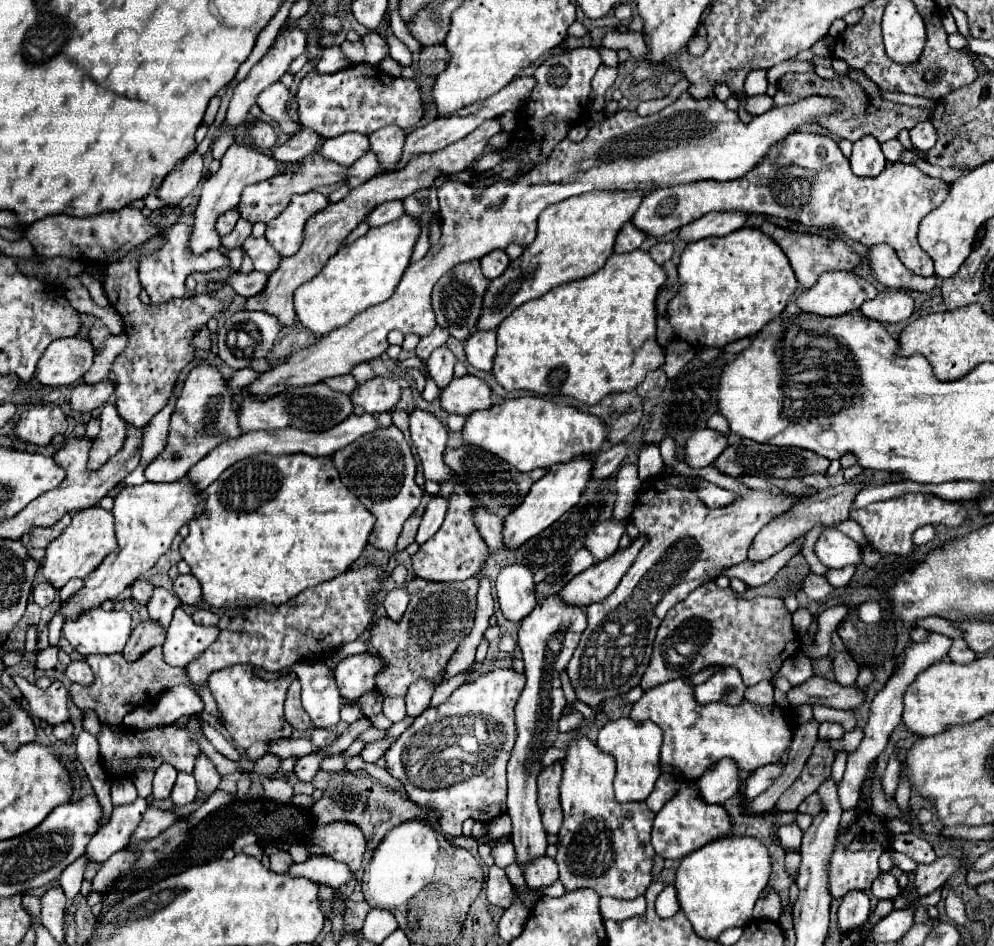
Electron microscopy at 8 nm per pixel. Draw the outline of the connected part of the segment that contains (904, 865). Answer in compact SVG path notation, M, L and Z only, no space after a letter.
M890 852L890 854L892 854L892 858L894 858L894 862L896 862L896 866L898 866L900 870L904 870L906 874L910 874L910 872L914 872L914 870L918 868L918 862L914 862L912 858L908 858L908 856L900 854L900 852Z

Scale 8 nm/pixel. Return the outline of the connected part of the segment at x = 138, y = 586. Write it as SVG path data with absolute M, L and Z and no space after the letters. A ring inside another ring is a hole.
M138 580L138 582L134 582L134 584L130 586L130 590L132 590L132 598L134 598L140 606L146 606L148 600L152 598L152 590L154 590L154 586L152 586L150 582Z

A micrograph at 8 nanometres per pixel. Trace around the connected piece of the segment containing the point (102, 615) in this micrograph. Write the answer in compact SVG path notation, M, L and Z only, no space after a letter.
M92 608L64 624L64 636L80 656L122 652L130 638L130 614L124 610L106 612Z

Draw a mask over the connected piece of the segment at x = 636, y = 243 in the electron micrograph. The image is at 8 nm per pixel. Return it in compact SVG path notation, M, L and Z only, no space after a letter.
M624 224L624 228L618 232L616 236L616 244L614 244L614 252L624 254L624 252L634 252L642 246L642 242L646 240L646 234L640 232L638 228L634 228L634 224Z

